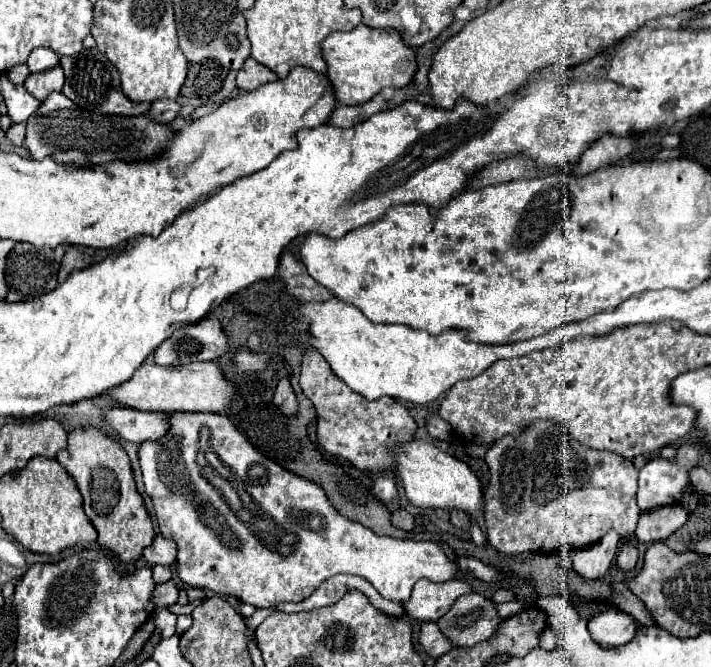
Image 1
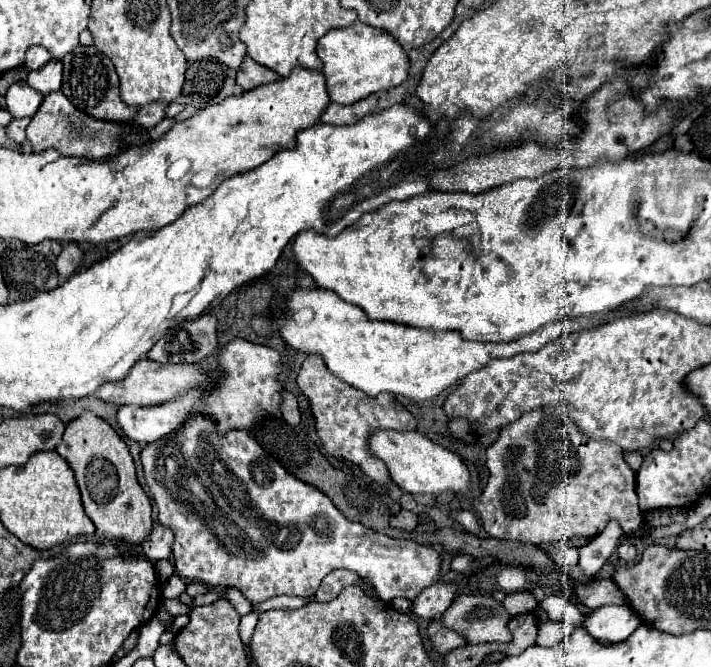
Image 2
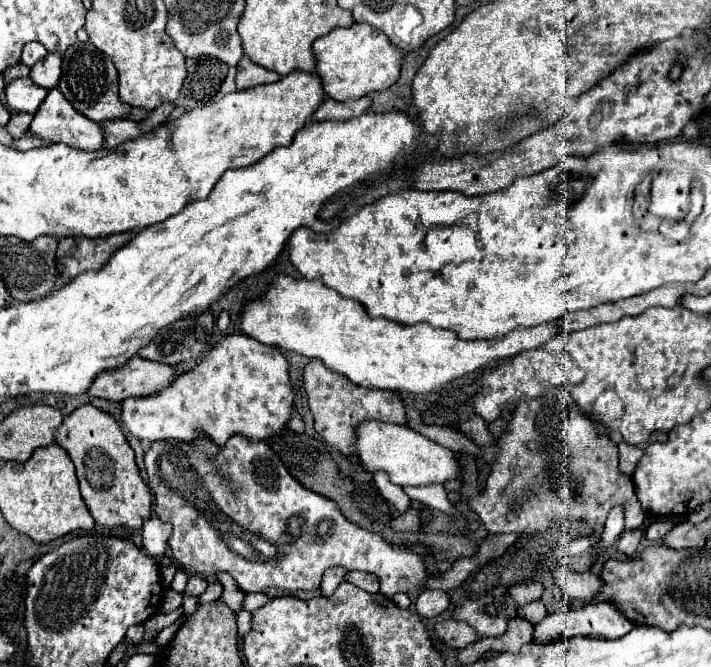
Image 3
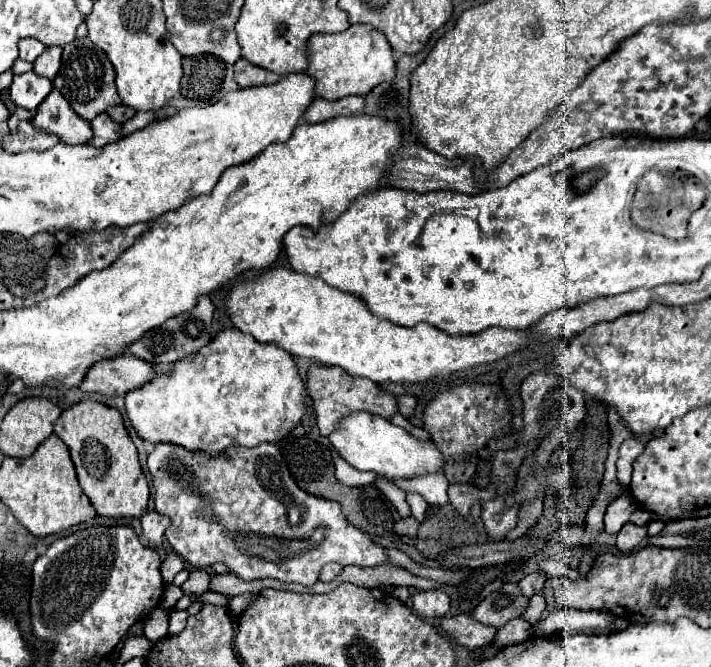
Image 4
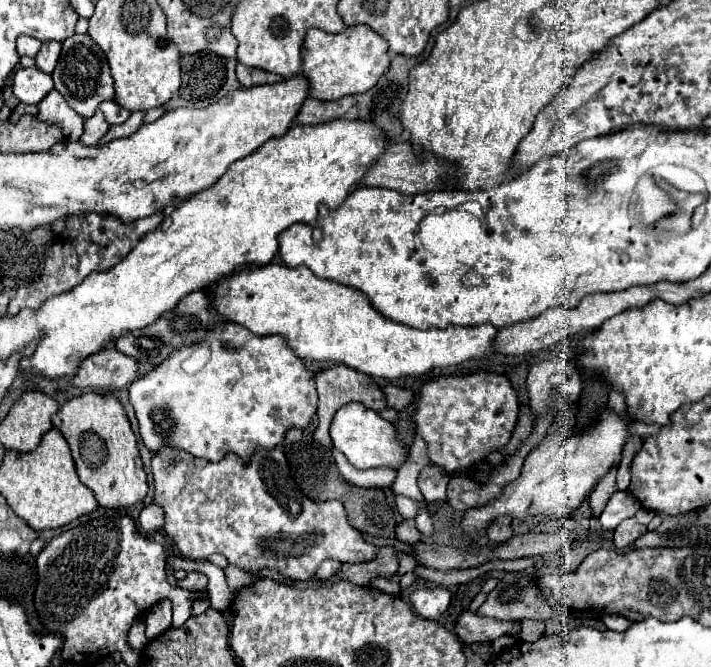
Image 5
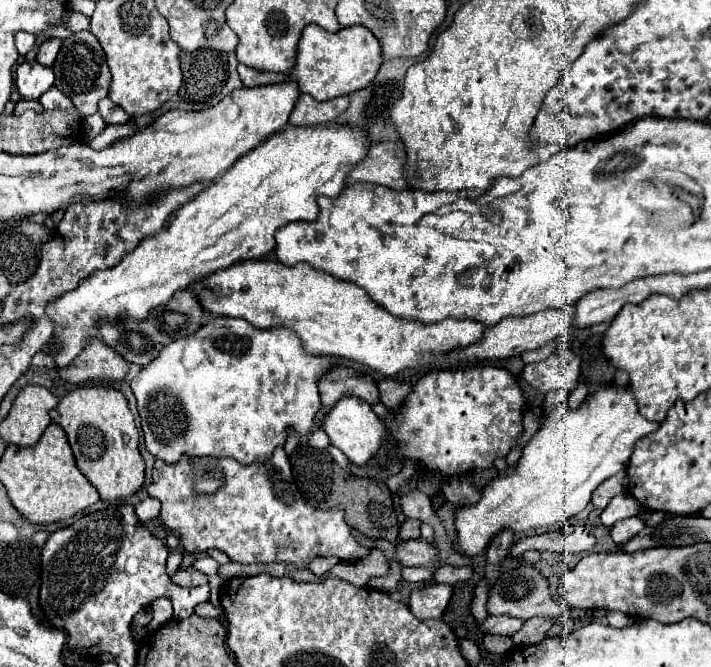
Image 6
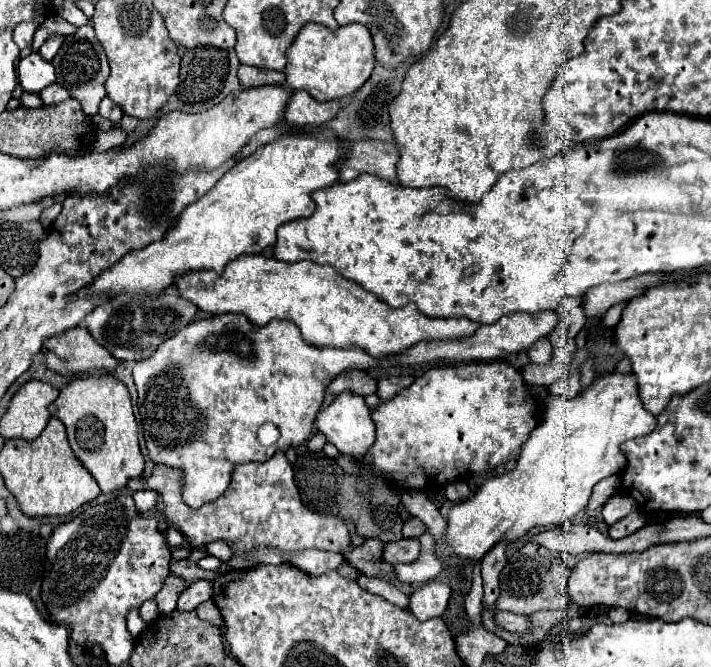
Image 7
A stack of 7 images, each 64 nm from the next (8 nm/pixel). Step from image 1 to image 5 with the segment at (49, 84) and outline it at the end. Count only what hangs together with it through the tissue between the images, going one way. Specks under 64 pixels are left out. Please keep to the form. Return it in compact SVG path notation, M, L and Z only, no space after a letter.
M44 42L42 50L36 56L36 68L46 74L52 74L58 64L58 56L60 56L60 42Z

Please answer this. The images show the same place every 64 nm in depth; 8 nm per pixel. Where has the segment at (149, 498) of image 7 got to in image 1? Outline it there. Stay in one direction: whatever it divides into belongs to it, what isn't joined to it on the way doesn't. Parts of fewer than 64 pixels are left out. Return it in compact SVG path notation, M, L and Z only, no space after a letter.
M156 536L152 546L142 554L146 566L172 566L176 562L176 544L164 536Z

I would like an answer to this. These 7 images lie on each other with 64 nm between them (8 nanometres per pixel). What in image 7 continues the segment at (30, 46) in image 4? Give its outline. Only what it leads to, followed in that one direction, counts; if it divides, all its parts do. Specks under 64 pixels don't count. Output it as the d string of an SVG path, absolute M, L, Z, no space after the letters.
M26 22L26 24L18 24L14 28L14 42L18 44L20 50L28 48L32 44L32 36L34 36L34 30L36 30L36 24L34 22Z

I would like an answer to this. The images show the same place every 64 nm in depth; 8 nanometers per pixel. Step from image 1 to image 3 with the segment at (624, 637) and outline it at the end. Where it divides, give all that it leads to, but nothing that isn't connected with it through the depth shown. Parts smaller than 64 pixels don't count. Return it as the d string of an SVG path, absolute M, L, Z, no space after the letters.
M598 602L598 604L592 604L592 606L584 606L580 610L547 615L540 624L536 624L534 640L540 644L548 644L548 642L571 638L578 636L578 634L594 636L594 638L606 638L606 640L618 640L618 638L626 636L632 628L634 628L634 624L618 608L614 608L614 604L608 604L608 602L600 604Z

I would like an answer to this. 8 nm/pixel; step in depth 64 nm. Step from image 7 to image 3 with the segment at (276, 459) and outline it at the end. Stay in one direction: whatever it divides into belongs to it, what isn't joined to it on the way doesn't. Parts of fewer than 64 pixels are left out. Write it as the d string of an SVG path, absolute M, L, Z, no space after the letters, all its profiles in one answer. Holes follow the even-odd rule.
M198 434L190 442L160 440L150 444L150 450L144 454L144 464L148 472L148 486L156 500L156 514L162 522L170 522L174 526L170 536L172 558L186 574L210 578L226 572L236 580L244 594L264 594L268 588L288 592L316 590L320 588L326 568L344 566L346 570L374 574L380 582L380 594L386 598L404 592L414 600L422 590L426 590L430 574L424 564L424 554L418 554L408 546L390 544L382 534L364 530L346 520L336 502L304 488L288 474L280 460L272 460L272 450L262 442L252 442L242 434L228 438L228 444L224 446L214 444L204 434ZM246 534L270 542L276 548L274 560L250 560L254 556L246 548Z

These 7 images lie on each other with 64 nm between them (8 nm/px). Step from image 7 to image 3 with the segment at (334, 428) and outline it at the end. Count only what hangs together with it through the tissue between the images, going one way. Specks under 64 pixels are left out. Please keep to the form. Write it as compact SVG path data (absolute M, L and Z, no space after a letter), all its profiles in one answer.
M366 422L358 428L358 458L364 470L386 470L398 486L432 486L446 484L460 476L460 466L452 450L428 440L408 426Z

